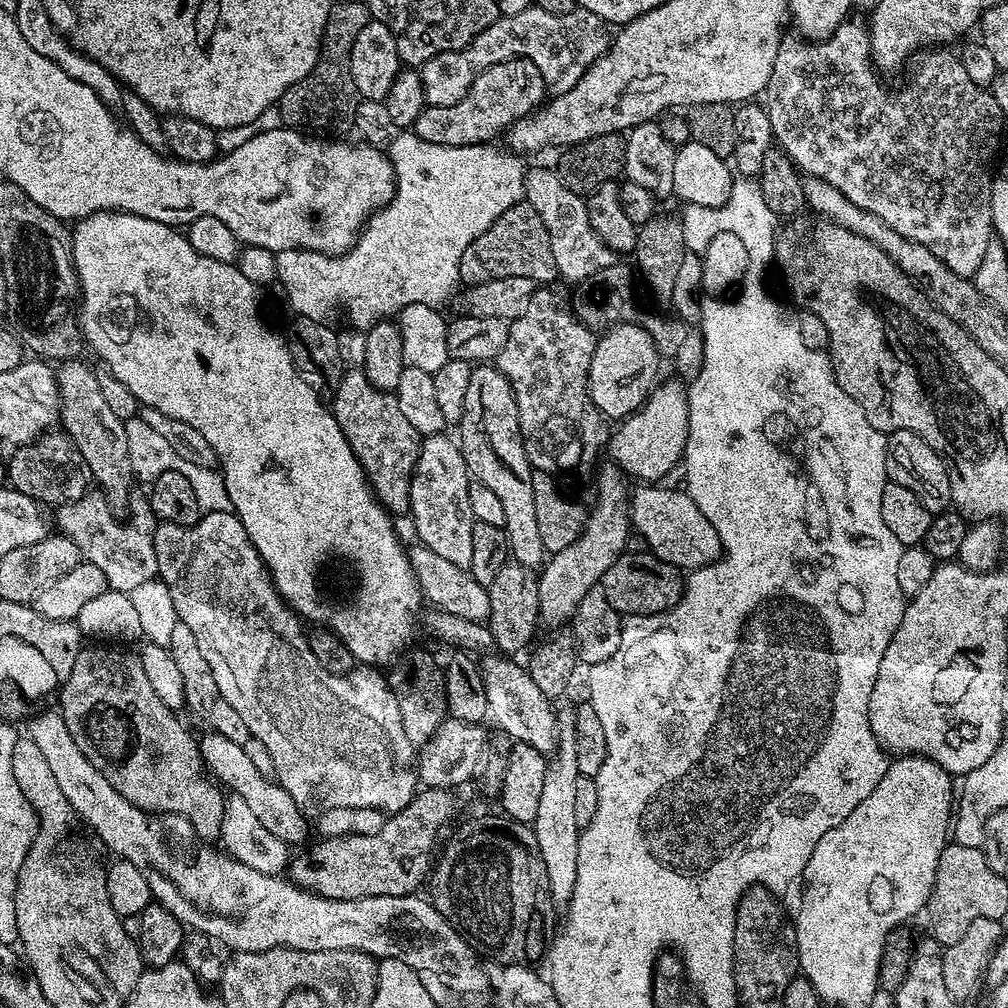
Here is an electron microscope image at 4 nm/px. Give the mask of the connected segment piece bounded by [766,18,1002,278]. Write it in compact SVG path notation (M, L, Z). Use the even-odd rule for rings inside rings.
M852 18L852 126L832 126L832 122L818 122L820 120L820 90L814 86L814 82L808 80L794 80L792 70L790 70L790 60L784 56L774 58L774 70L768 79L766 89L766 107L768 117L772 123L772 134L777 145L780 145L801 173L817 180L824 180L831 188L837 188L854 206L874 214L882 222L886 222L888 228L892 228L898 234L902 234L907 240L918 242L930 250L930 254L942 261L954 274L975 277L978 266L986 254L989 244L993 241L992 226L992 182L994 179L994 164L992 168L992 159L996 156L996 147L1000 144L1000 119L1002 113L998 102L994 102L991 91L985 85L974 82L970 74L966 74L966 66L963 59L952 56L936 56L920 73L916 76L916 81L909 88L904 88L895 96L892 92L880 88L880 80L875 76L874 65L871 54L871 42L869 40L869 29L865 27L859 19Z

